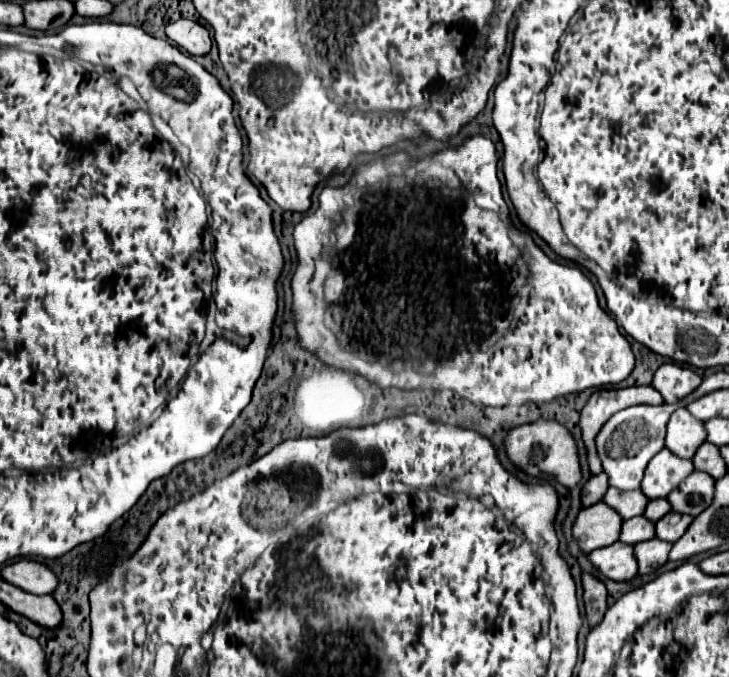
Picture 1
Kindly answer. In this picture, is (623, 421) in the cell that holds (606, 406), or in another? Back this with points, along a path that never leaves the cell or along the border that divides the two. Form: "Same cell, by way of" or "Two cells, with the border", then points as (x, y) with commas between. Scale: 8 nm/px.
Two cells, with the border (603, 471), (595, 445), (595, 437), (602, 429), (602, 426), (614, 414), (617, 414), (620, 410), (628, 409), (630, 406), (660, 405), (664, 403)

